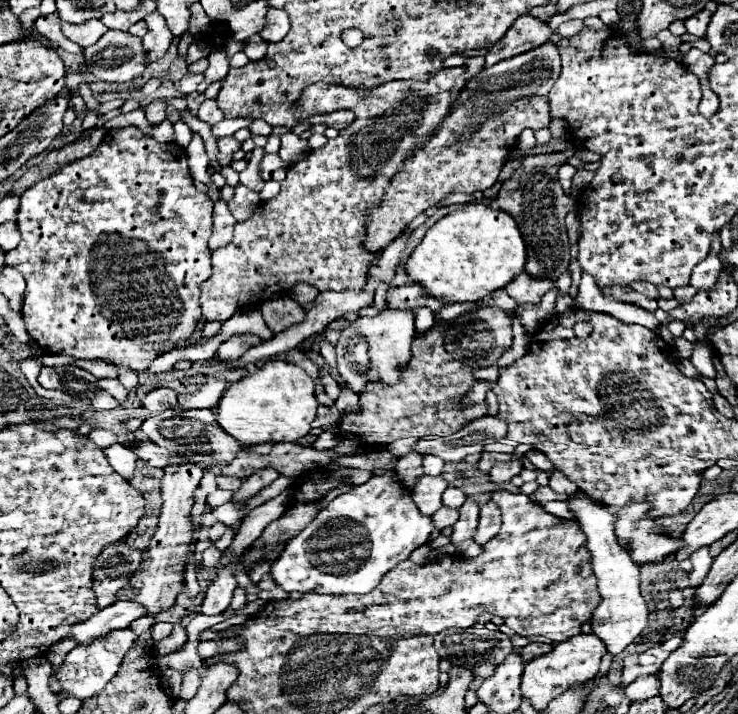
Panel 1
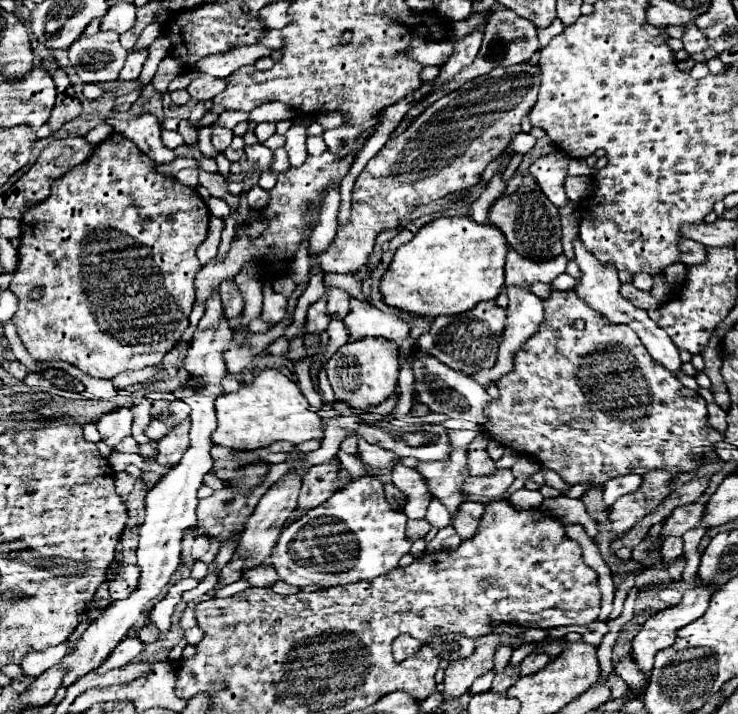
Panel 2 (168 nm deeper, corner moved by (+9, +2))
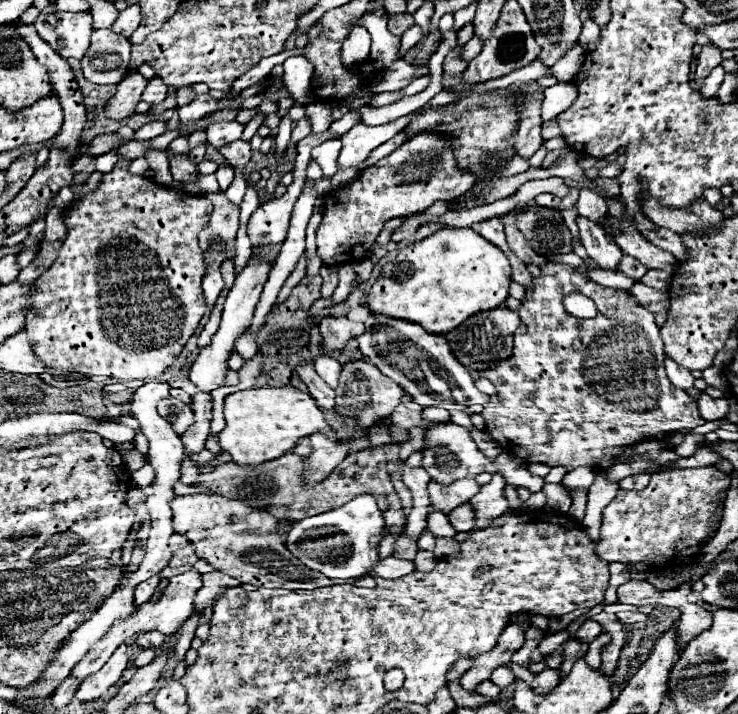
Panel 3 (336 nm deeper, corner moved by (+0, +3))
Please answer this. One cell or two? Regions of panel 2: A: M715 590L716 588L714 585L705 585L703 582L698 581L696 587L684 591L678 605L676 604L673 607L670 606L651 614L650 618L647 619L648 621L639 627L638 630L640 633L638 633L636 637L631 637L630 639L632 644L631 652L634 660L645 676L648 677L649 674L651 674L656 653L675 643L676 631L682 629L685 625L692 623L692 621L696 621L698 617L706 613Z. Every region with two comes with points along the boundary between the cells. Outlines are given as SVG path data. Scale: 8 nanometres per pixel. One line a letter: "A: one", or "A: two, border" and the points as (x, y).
A: one

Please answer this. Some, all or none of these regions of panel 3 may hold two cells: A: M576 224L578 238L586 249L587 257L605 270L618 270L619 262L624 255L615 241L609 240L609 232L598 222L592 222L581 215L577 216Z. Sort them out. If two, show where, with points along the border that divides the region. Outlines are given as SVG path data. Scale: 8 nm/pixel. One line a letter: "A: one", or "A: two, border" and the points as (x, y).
A: one

